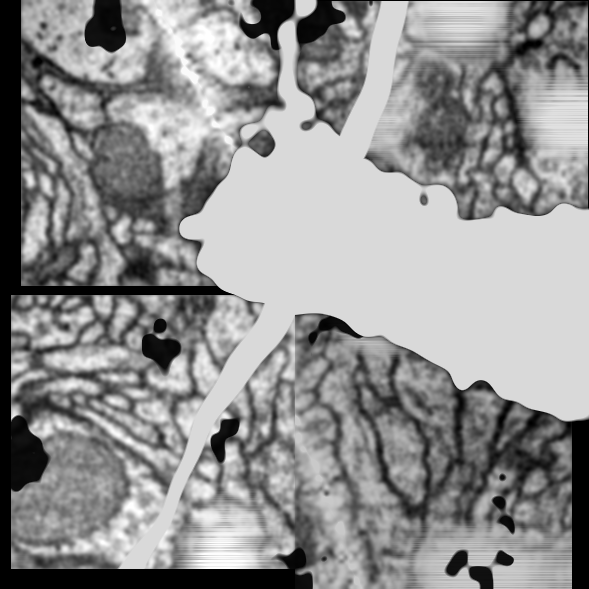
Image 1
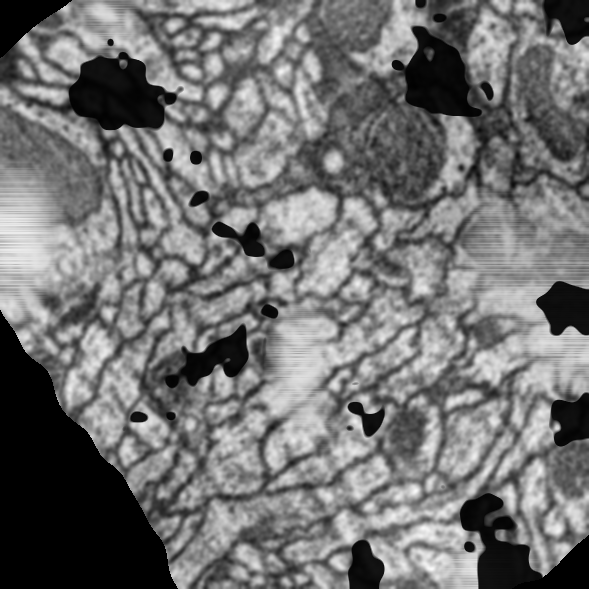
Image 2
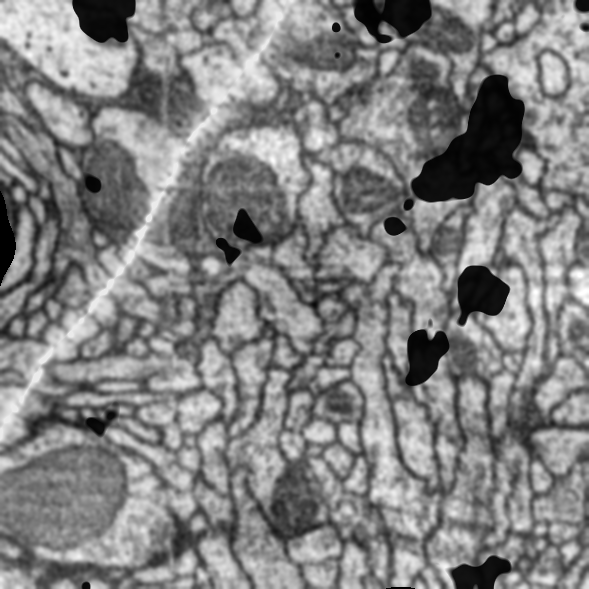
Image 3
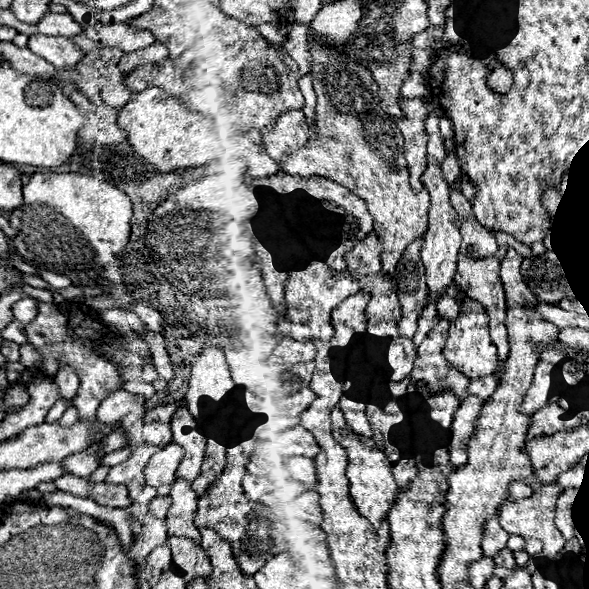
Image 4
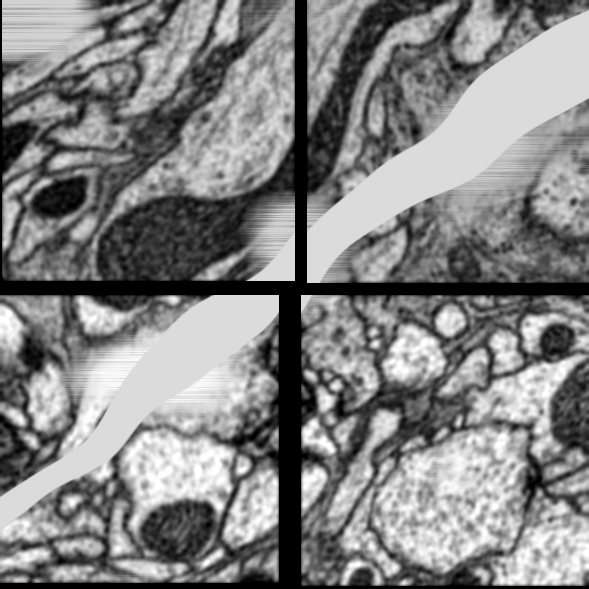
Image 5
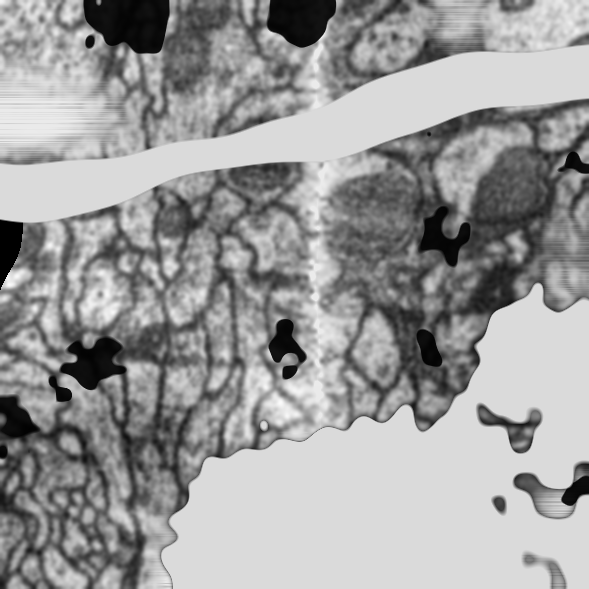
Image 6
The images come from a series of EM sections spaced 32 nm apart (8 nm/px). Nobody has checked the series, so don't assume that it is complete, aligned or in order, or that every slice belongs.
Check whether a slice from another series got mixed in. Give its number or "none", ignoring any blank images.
5

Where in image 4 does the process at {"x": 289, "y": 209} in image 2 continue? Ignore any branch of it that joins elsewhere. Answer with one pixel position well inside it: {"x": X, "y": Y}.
{"x": 210, "y": 386}

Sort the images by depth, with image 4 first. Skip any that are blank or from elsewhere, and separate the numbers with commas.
4, 6, 1, 3, 2

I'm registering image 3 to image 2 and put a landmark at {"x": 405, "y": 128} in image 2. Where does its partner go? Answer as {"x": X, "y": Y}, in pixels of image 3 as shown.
{"x": 226, "y": 192}

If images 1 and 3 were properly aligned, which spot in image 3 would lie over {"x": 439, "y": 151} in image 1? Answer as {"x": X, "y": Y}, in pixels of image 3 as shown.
{"x": 437, "y": 138}

